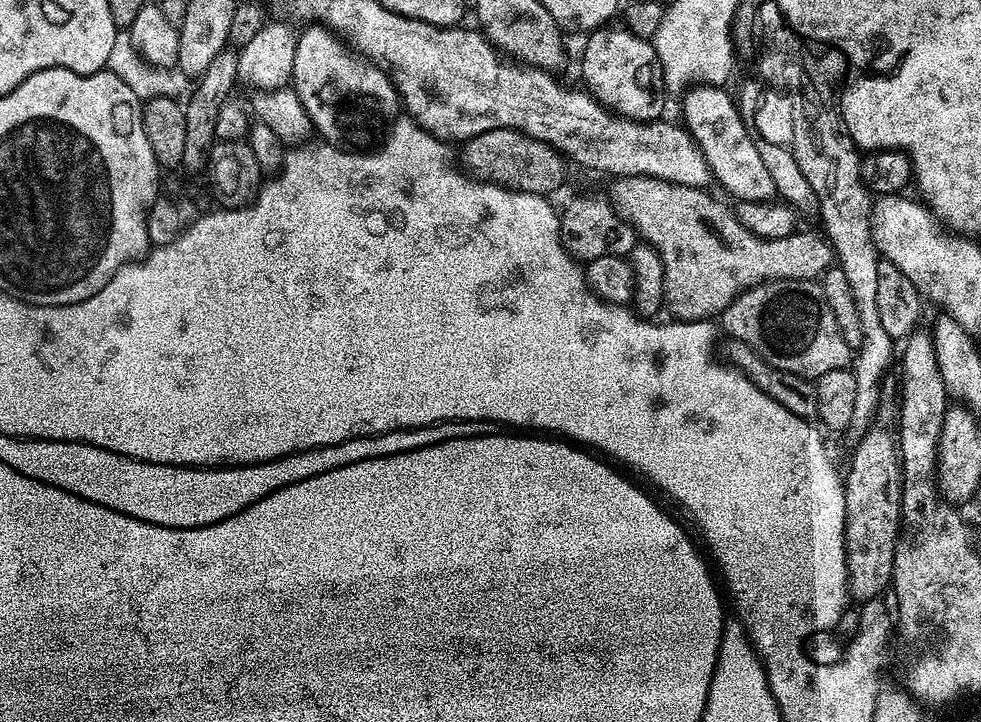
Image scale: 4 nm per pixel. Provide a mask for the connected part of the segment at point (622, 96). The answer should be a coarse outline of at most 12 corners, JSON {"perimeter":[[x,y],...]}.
{"perimeter":[[601,26],[583,87],[625,120],[656,122],[664,75],[651,40]]}

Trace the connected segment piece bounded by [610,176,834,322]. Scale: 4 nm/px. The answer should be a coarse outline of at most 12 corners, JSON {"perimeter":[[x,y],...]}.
{"perimeter":[[621,176],[610,203],[658,254],[680,322],[834,264],[814,232],[762,240],[711,191]]}

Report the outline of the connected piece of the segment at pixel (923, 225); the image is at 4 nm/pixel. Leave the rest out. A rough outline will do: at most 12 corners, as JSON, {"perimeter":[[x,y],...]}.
{"perimeter":[[884,194],[871,239],[898,270],[928,268],[938,224],[923,203]]}

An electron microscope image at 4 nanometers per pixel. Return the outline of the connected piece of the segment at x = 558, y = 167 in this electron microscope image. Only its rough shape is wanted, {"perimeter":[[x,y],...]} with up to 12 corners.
{"perimeter":[[512,128],[463,141],[469,177],[547,197],[565,159]]}

